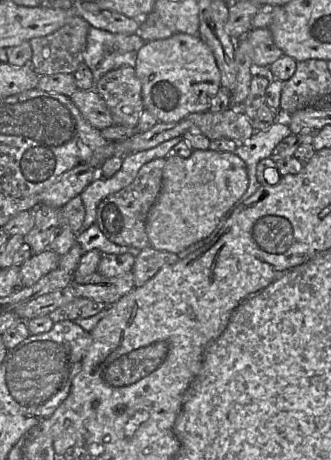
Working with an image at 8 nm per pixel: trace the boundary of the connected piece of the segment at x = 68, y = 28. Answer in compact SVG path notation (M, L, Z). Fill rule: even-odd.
M74 16L55 32L31 39L33 70L40 76L73 74L84 62L89 28L86 20Z

